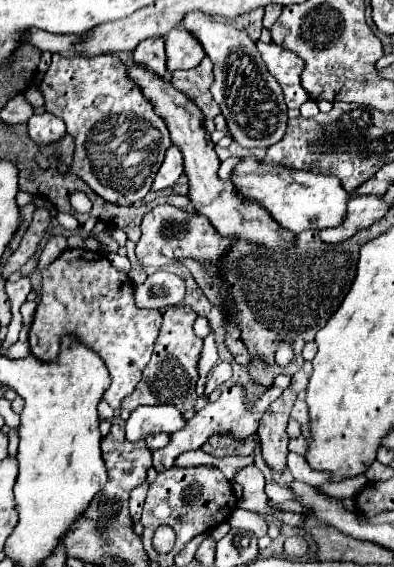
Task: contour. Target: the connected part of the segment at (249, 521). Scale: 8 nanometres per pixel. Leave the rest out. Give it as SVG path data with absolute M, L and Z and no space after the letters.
M239 507L231 513L229 525L235 527L235 529L251 531L257 537L267 535L267 519L263 515L259 515L259 513L251 513L251 511L245 511L245 509L239 509Z

